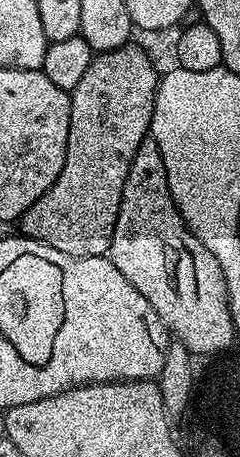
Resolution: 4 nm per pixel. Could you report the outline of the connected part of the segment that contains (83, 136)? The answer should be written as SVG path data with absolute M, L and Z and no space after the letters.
M134 45L118 47L112 51L100 51L92 58L89 69L85 69L85 77L81 77L81 81L77 81L77 85L69 93L71 97L71 120L69 121L69 141L65 153L65 165L61 169L57 181L53 181L53 185L49 185L49 189L42 197L33 201L33 205L29 205L29 209L23 214L21 231L26 238L41 241L53 249L61 249L61 253L69 253L73 257L97 257L98 255L107 255L110 252L113 229L117 225L117 213L121 209L121 193L125 189L125 177L129 177L129 165L133 165L133 157L137 157L137 149L141 149L141 141L148 138L151 130L153 105L155 104L155 94L159 88L160 78L160 72L155 72L150 57L141 48L134 47Z

